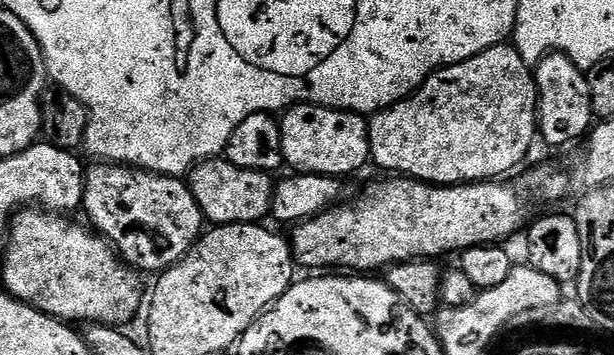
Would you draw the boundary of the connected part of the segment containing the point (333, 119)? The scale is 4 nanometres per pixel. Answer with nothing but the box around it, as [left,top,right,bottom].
[280,103,371,179]

